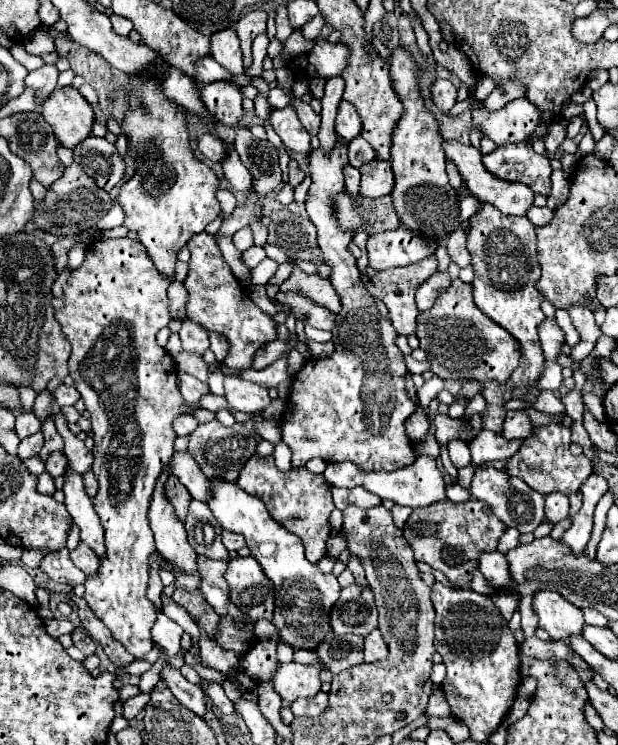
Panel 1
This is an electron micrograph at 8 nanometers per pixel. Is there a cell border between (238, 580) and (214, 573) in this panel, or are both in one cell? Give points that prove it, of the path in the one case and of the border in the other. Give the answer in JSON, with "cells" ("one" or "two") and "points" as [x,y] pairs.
{"cells":"two","points":[[227,560],[227,569],[224,577],[229,585],[230,599],[238,609],[242,610],[244,615],[247,615],[248,621]]}

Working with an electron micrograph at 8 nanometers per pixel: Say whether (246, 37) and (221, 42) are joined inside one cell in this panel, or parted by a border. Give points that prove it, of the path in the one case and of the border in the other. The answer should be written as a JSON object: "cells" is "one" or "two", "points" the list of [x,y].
{"cells":"two","points":[[234,27],[235,32],[237,32],[241,43],[241,50],[243,53],[242,63],[245,68]]}

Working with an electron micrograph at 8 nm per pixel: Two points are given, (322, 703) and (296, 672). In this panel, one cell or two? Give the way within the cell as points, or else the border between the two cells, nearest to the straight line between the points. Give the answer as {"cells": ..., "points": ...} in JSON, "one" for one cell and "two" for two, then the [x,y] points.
{"cells":"two","points":[[289,705],[292,704],[294,701],[301,700],[301,698],[311,699],[321,691]]}

